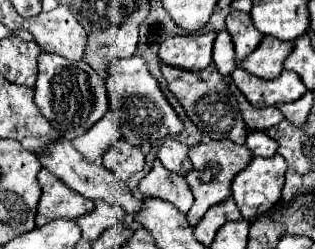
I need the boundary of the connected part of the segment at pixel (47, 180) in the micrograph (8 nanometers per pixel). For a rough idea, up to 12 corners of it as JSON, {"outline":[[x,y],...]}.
{"outline":[[47,169],[39,227],[53,219],[77,219],[93,211],[91,199],[69,191]]}

